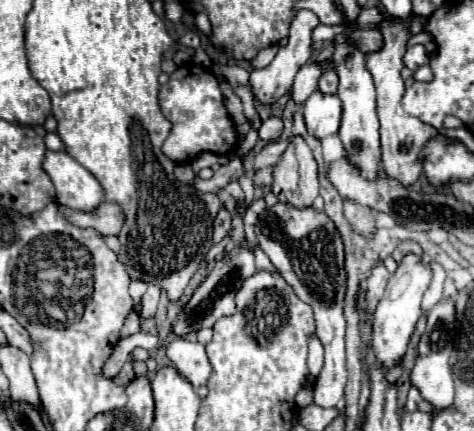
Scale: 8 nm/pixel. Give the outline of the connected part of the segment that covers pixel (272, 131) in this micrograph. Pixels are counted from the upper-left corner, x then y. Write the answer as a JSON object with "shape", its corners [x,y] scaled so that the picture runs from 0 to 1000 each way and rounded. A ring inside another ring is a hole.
{"shape":[[[568,271],[563,281],[555,281],[551,299],[546,299],[546,318],[563,332],[589,323],[597,309],[597,281],[589,271]]]}

